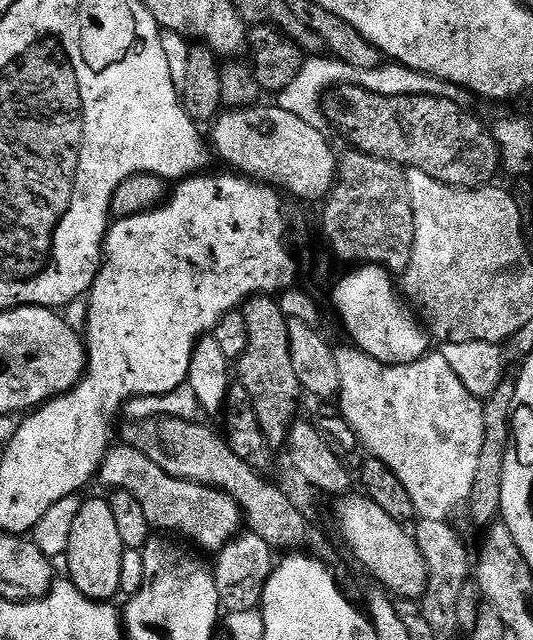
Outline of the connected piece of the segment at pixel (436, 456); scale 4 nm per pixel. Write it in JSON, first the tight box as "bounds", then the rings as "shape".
{"bounds":[334,346,484,523],"shape":[[[353,346],[346,347],[334,357],[339,367],[336,403],[341,418],[354,430],[363,448],[373,458],[384,461],[384,465],[388,465],[388,469],[400,477],[400,485],[408,489],[408,497],[412,497],[414,513],[419,520],[442,523],[461,507],[463,510],[470,502],[480,449],[484,449],[483,400],[472,397],[472,393],[464,389],[460,377],[452,373],[441,353],[427,353],[415,363],[387,367]]]}

